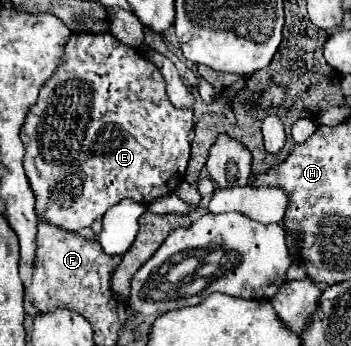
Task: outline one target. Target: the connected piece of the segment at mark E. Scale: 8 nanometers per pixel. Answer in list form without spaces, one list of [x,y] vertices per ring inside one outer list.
[[[73,33],[71,39],[67,41],[67,47],[65,47],[65,63],[41,87],[39,99],[29,109],[27,119],[21,127],[21,141],[25,145],[23,167],[25,167],[25,175],[29,179],[29,185],[31,185],[33,193],[35,193],[35,199],[37,199],[35,211],[37,211],[39,221],[47,221],[47,223],[53,223],[55,227],[77,233],[85,227],[91,227],[93,221],[101,219],[111,205],[115,205],[117,201],[121,201],[125,197],[147,205],[147,203],[151,203],[153,199],[157,199],[161,195],[173,193],[177,189],[177,185],[183,181],[187,161],[189,161],[189,155],[191,155],[191,143],[189,143],[191,127],[193,127],[193,113],[187,111],[187,109],[177,109],[169,103],[161,71],[153,63],[149,63],[149,59],[145,59],[137,49],[133,49],[129,45],[123,45],[111,33],[99,33],[99,35],[95,35],[95,33]]]

